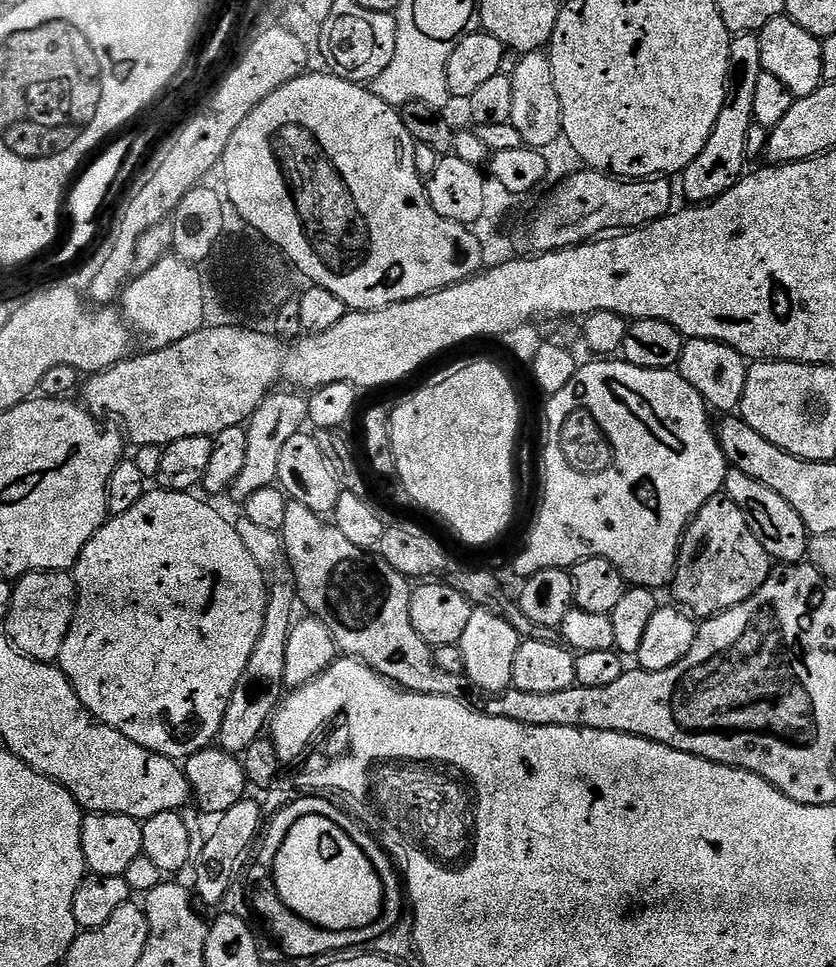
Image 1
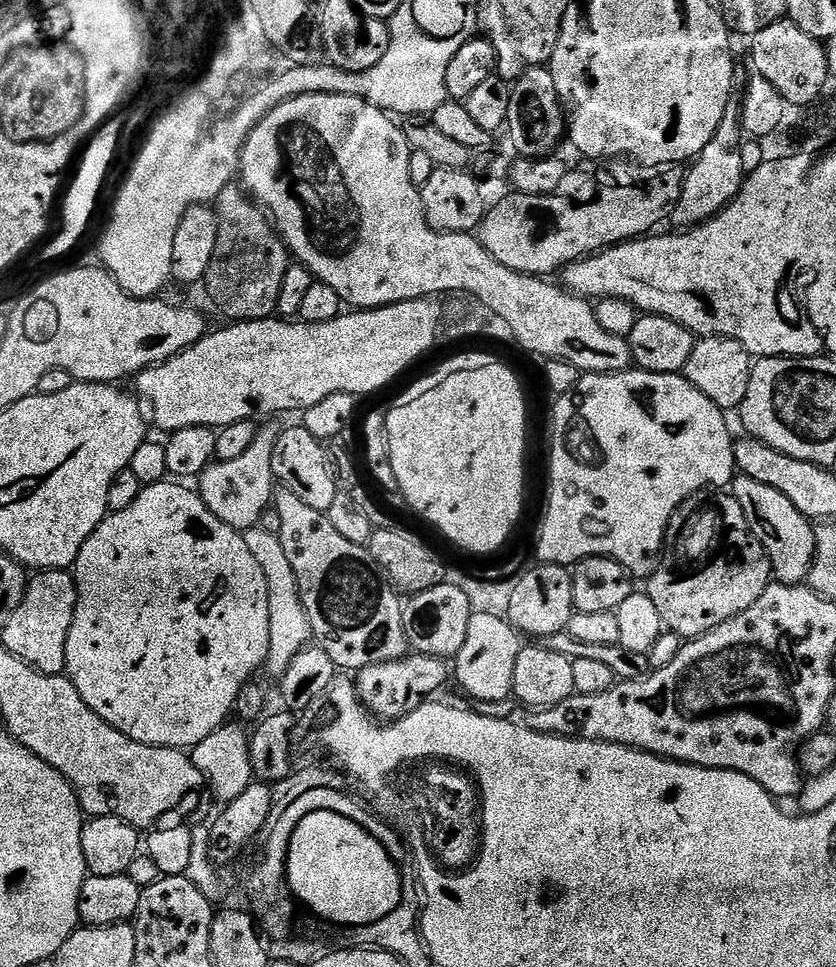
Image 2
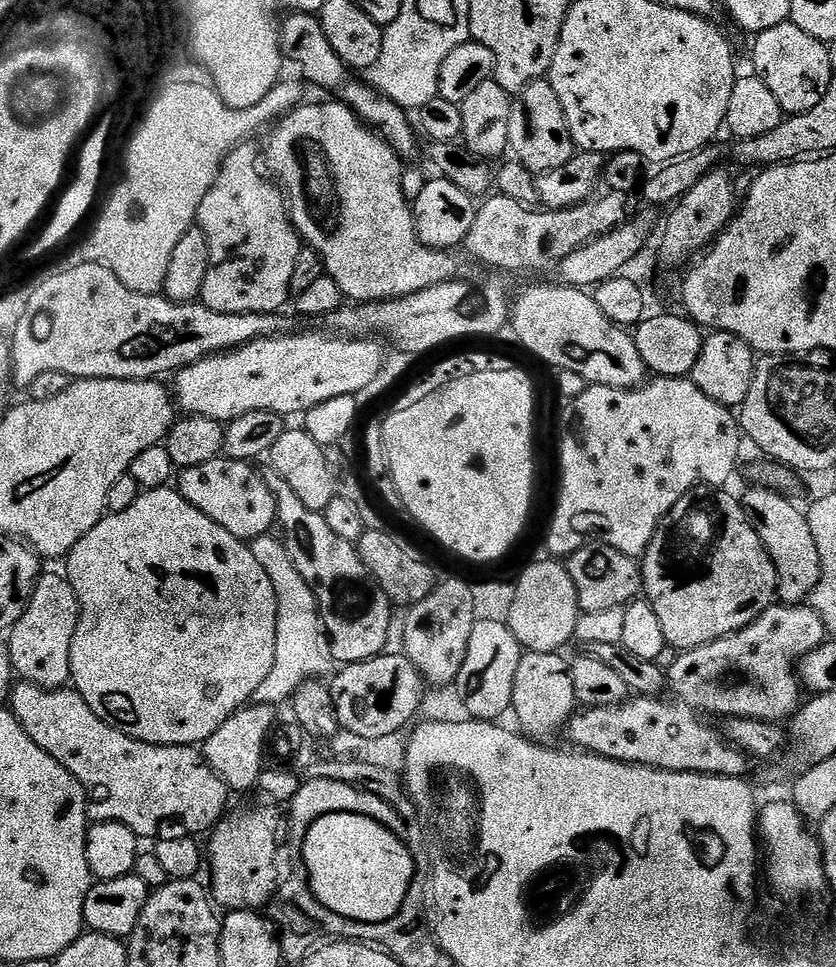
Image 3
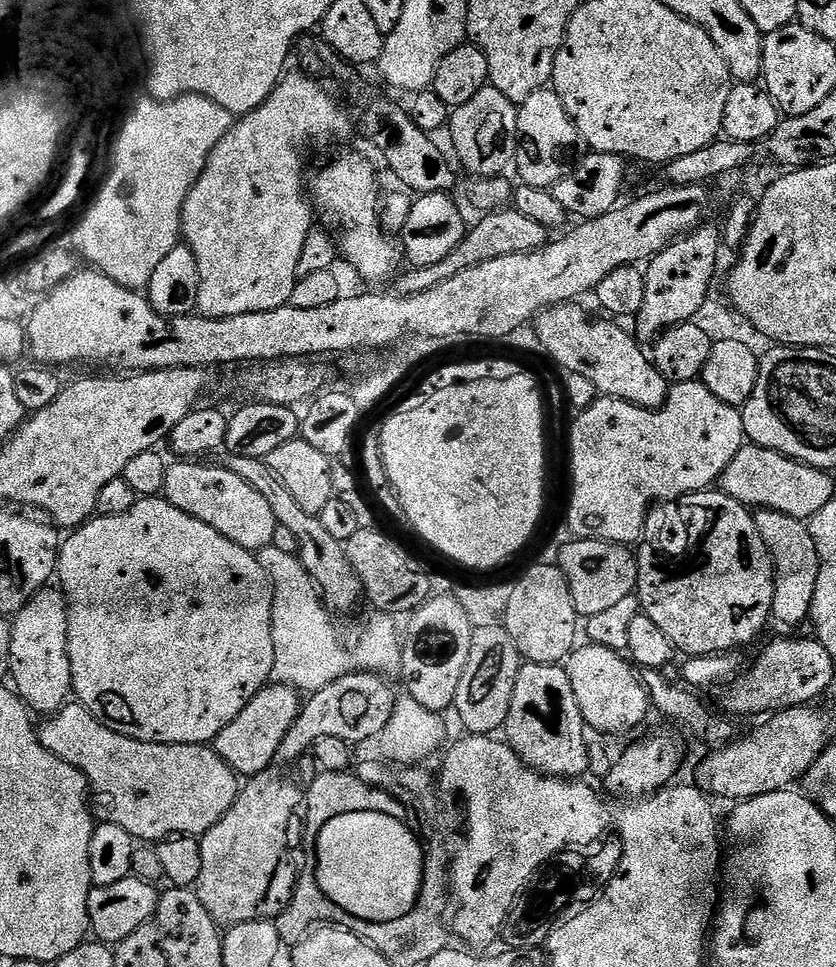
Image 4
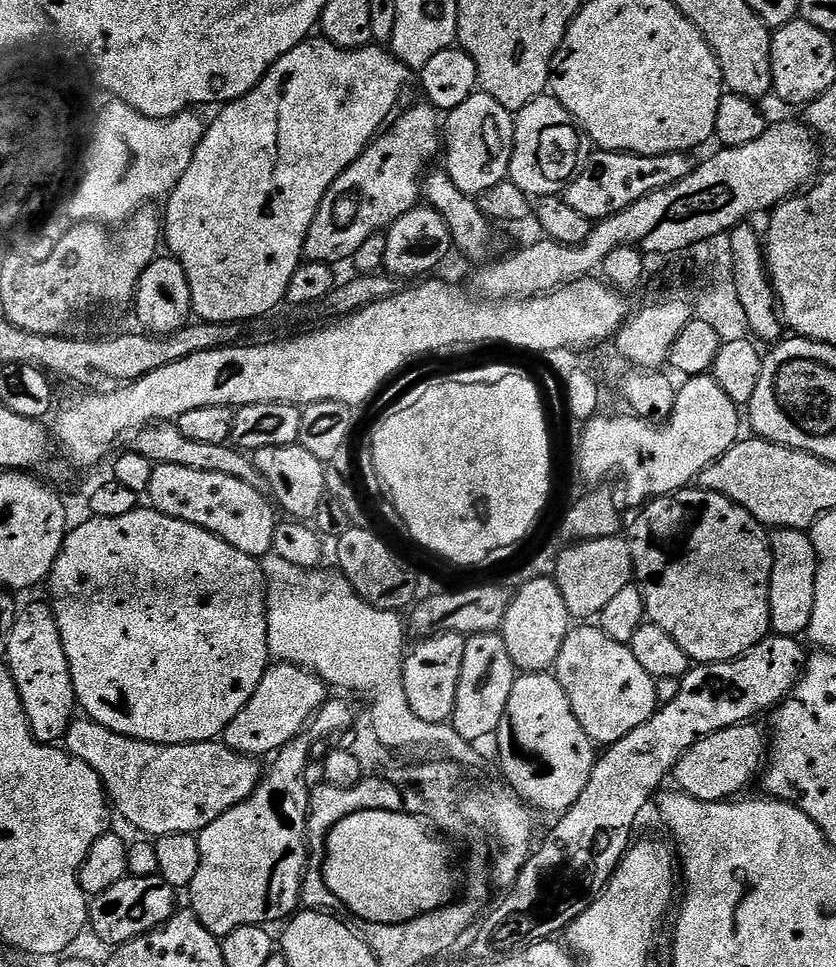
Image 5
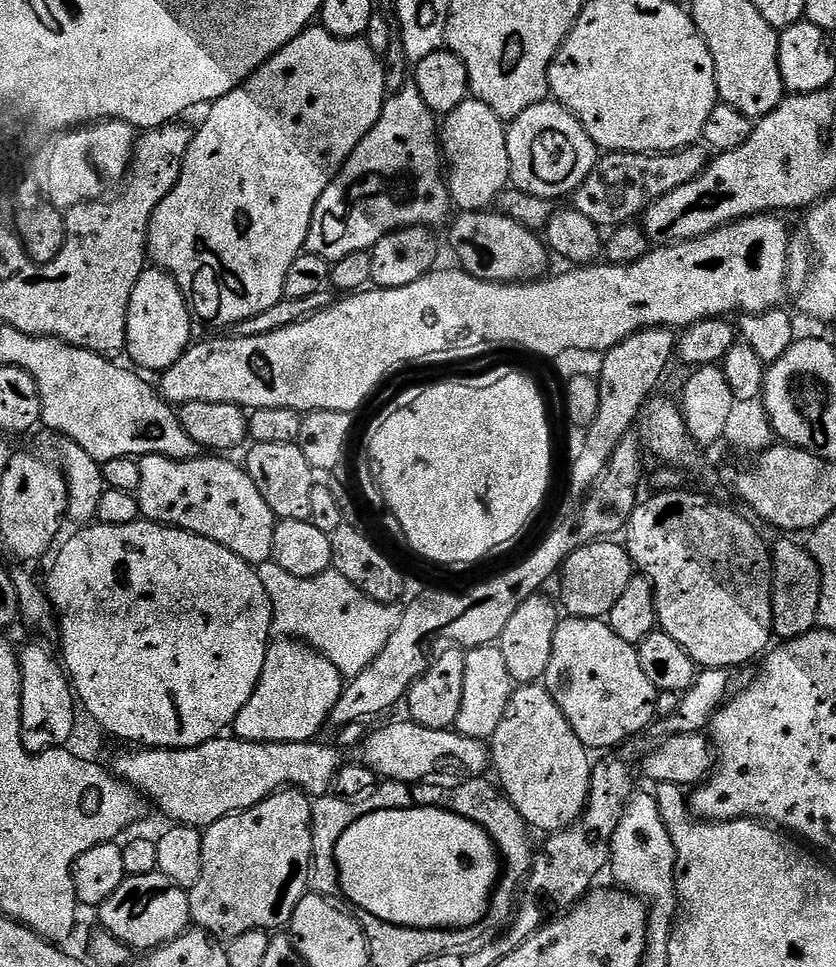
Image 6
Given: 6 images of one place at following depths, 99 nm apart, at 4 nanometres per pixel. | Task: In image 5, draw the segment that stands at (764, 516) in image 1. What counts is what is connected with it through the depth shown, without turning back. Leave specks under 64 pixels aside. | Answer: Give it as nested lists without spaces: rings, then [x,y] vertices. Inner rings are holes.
[[[781,528],[771,533],[772,577],[768,601],[770,602],[771,631],[777,636],[803,637],[810,626],[810,614],[814,614],[814,586],[816,585],[816,551],[807,531]]]

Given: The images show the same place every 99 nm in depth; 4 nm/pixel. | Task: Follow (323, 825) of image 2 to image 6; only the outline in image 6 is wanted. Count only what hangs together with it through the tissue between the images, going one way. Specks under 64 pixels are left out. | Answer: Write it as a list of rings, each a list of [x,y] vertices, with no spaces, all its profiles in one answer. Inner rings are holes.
[[[413,806],[411,808],[379,808],[377,812],[366,814],[358,818],[338,838],[336,858],[334,863],[338,866],[340,875],[340,890],[343,899],[348,899],[353,904],[353,909],[374,914],[382,922],[397,924],[403,928],[471,928],[479,925],[488,915],[488,909],[492,902],[492,893],[502,875],[502,857],[497,849],[496,841],[492,835],[480,825],[476,825],[468,818],[460,817],[456,813],[448,812],[442,808],[423,808]]]

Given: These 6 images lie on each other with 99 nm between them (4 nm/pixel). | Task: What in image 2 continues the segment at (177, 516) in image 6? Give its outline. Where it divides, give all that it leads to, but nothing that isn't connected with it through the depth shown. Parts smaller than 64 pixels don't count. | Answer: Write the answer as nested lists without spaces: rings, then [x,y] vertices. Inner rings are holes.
[[[261,427],[250,450],[246,450],[242,458],[216,460],[208,465],[205,472],[200,473],[199,494],[206,502],[210,514],[226,522],[226,526],[237,530],[255,528],[264,517],[264,513],[273,507],[274,493],[278,488],[272,465],[277,435],[277,429]]]

